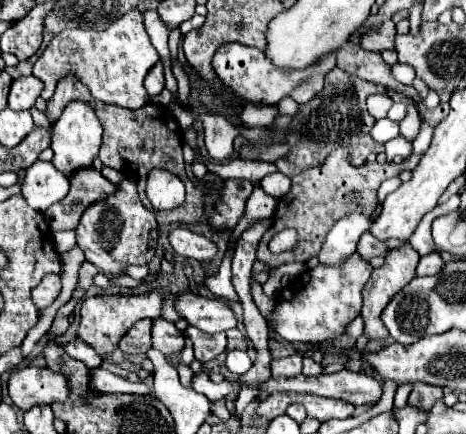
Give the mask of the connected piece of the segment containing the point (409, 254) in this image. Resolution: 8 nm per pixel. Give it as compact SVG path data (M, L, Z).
M403 243L401 247L391 249L387 253L383 267L373 269L373 275L371 275L371 279L367 281L367 285L363 289L363 309L361 309L361 315L365 319L365 333L367 333L369 339L385 339L389 335L383 321L381 321L381 311L391 301L391 297L395 293L399 293L415 277L415 267L419 263L419 257L421 255L409 243Z

